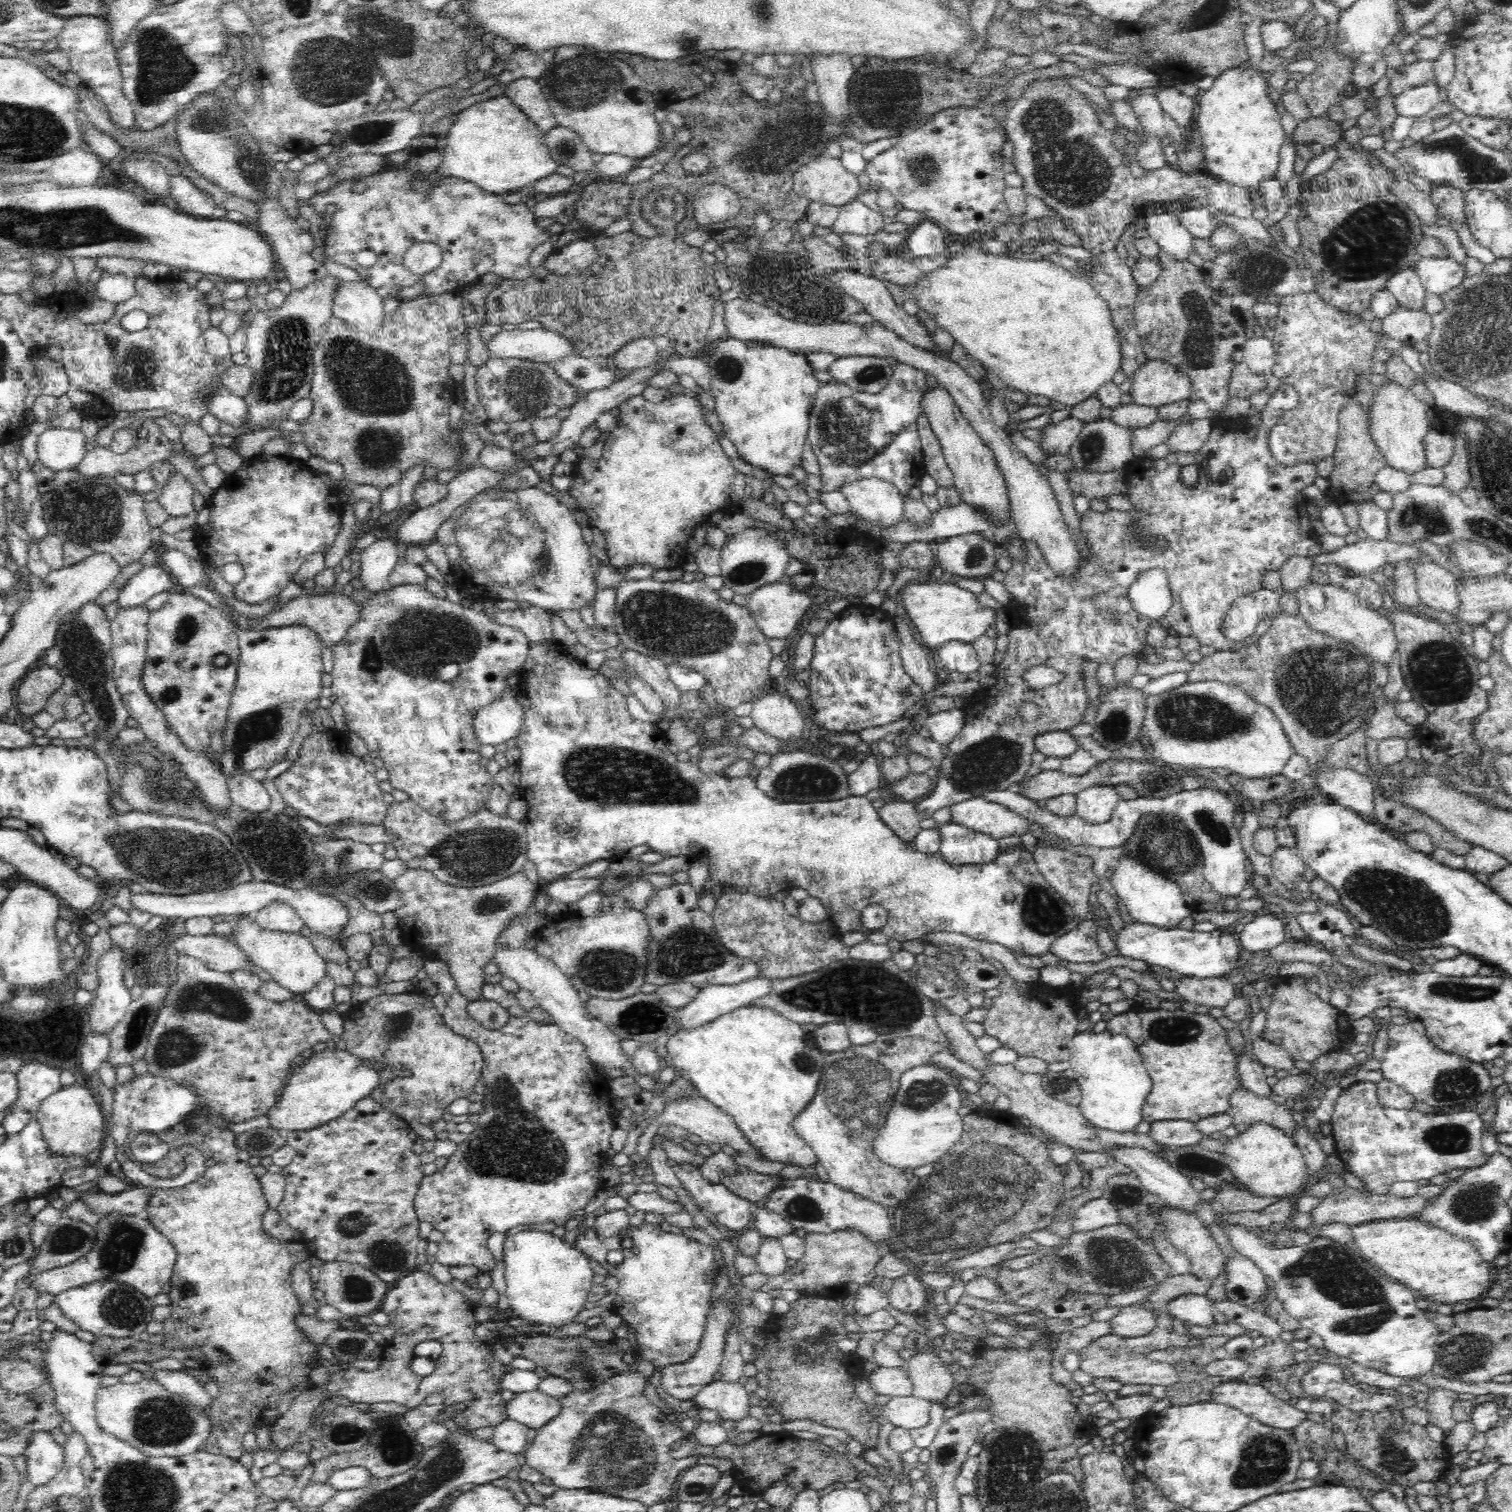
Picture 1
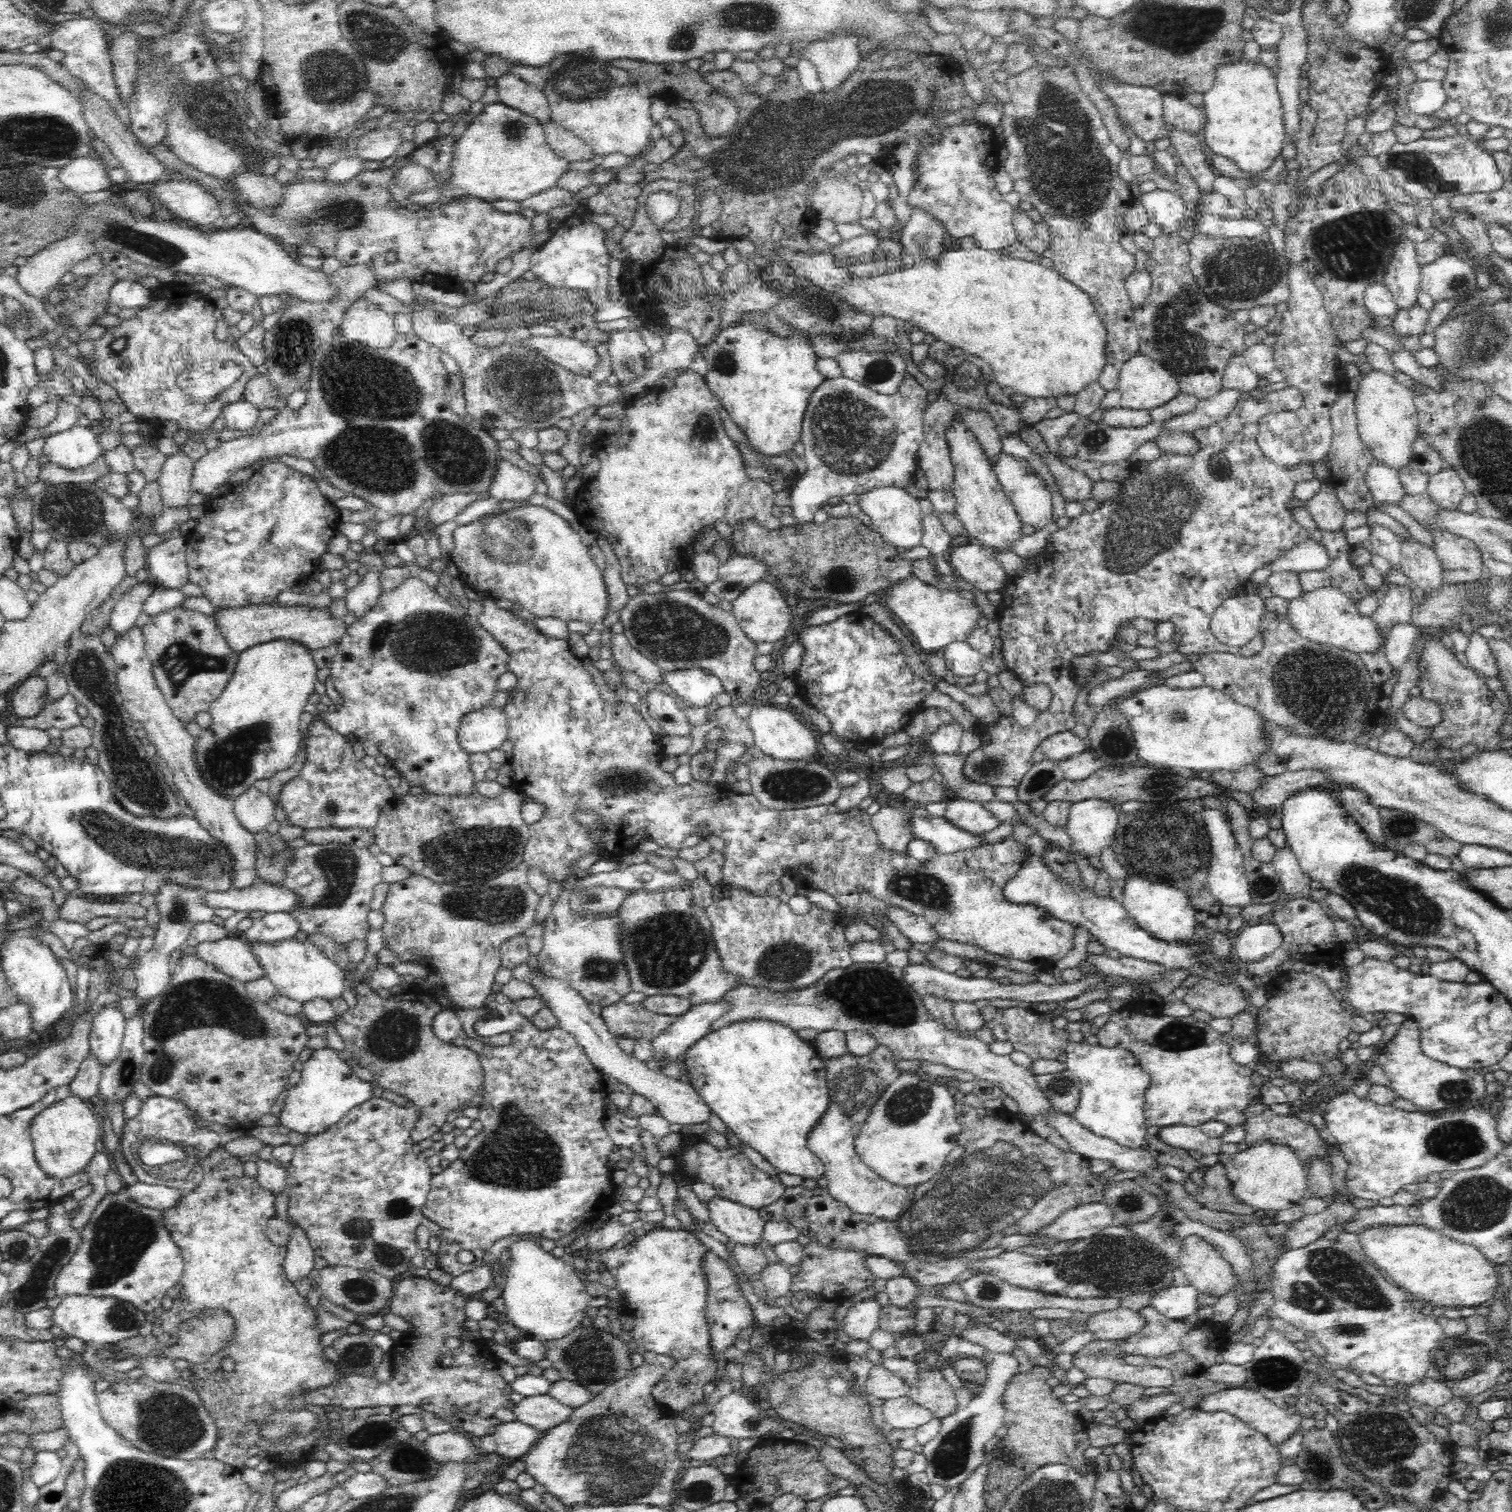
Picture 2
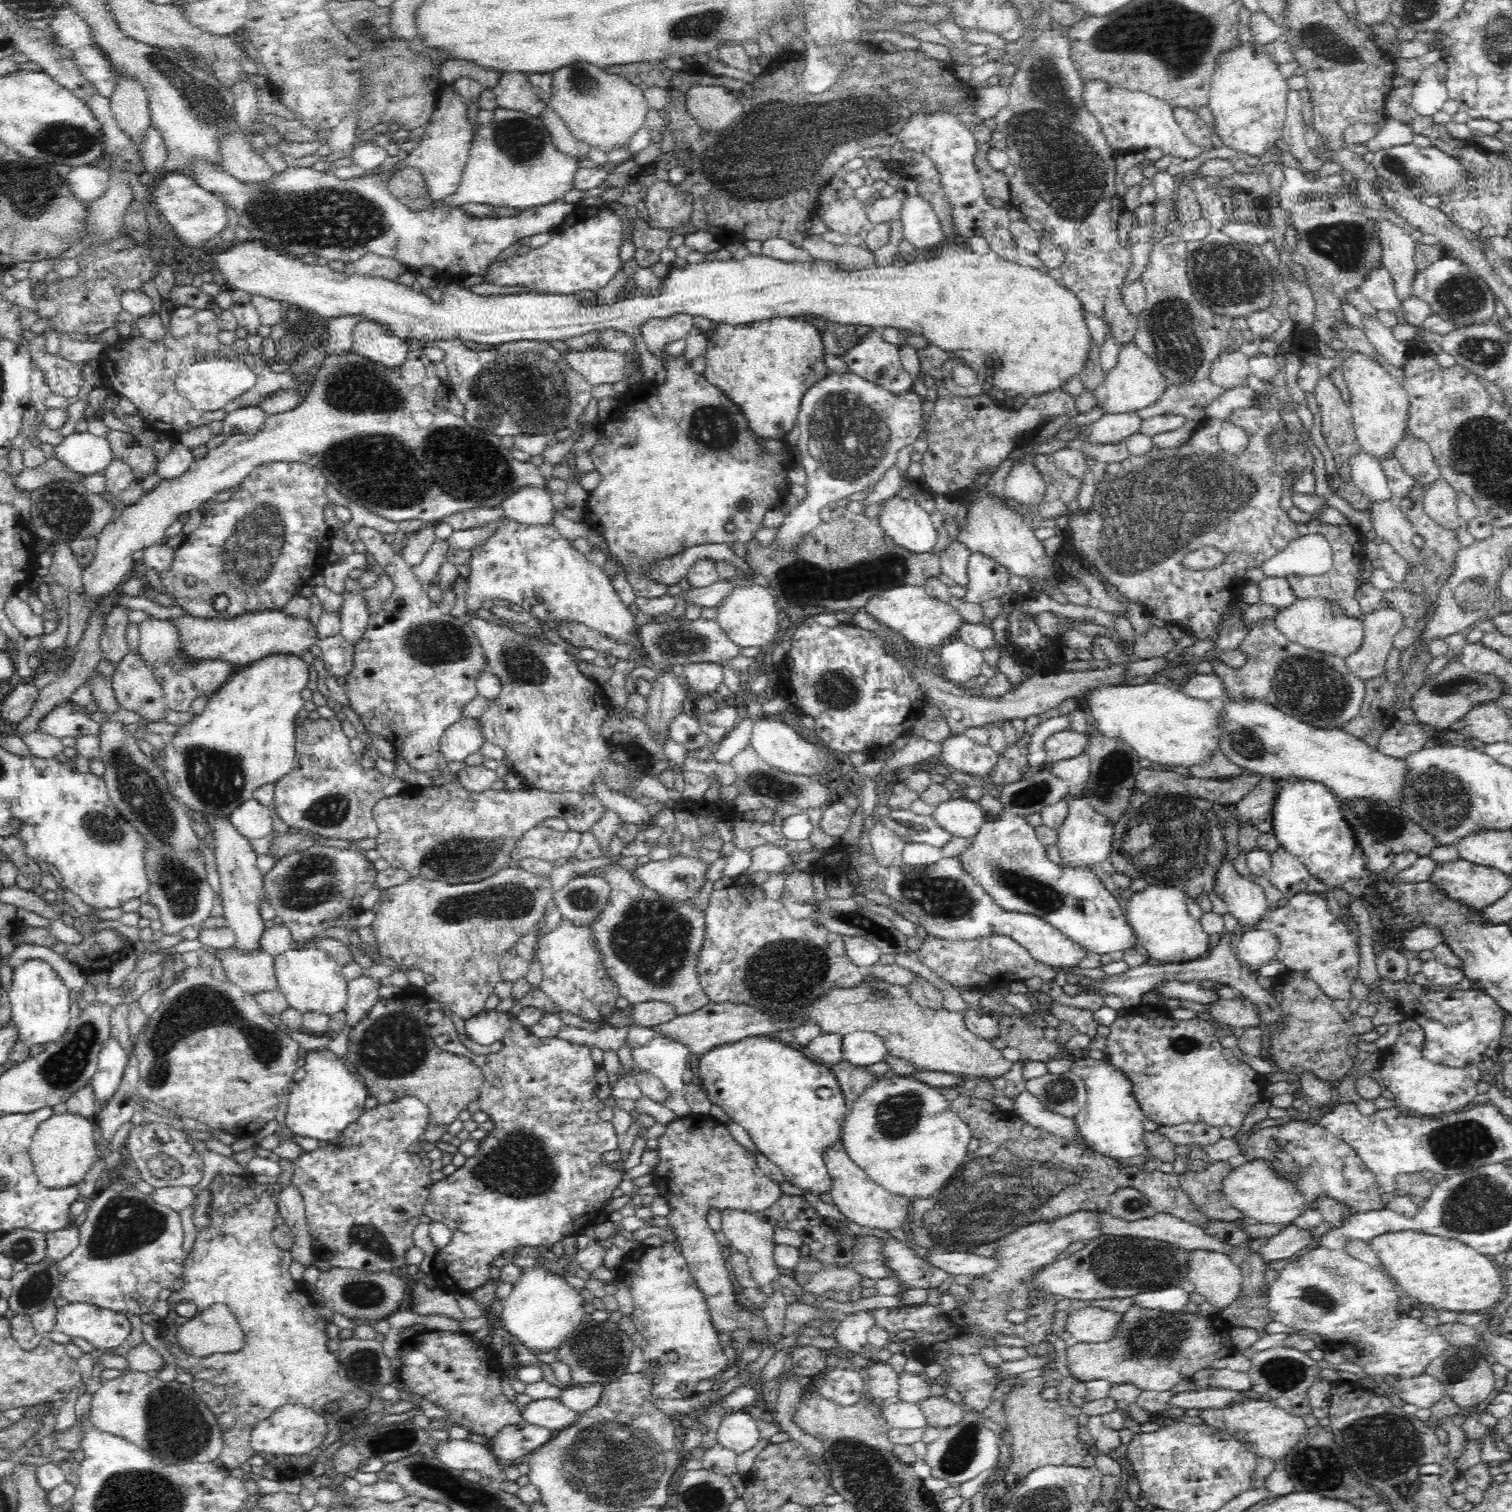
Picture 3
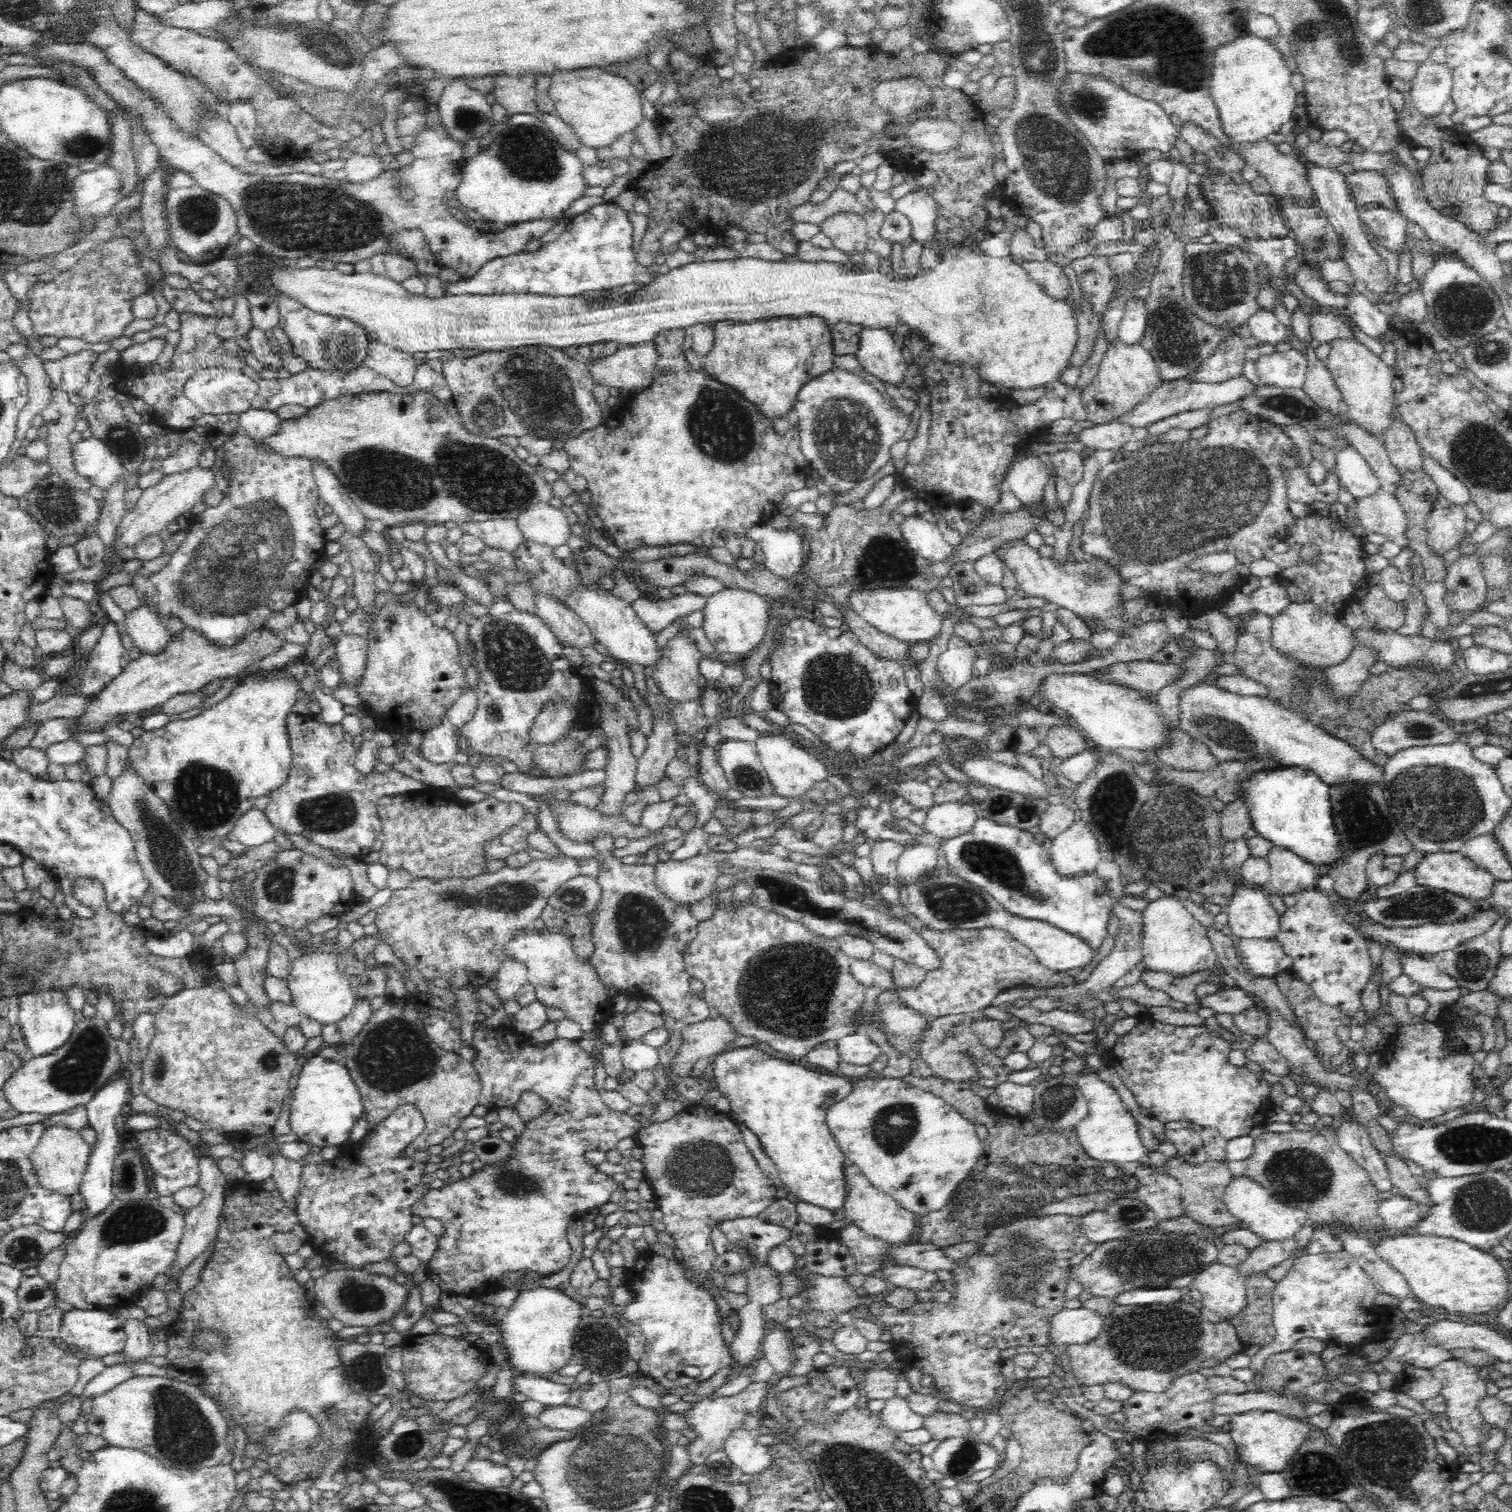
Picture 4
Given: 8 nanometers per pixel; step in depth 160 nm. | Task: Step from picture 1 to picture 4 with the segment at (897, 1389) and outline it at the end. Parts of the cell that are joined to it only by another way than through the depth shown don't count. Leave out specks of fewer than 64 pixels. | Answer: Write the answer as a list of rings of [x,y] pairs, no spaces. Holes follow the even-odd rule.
[[[871,1368],[865,1374],[863,1401],[894,1398],[896,1384],[898,1384],[898,1371],[891,1371],[888,1368]]]

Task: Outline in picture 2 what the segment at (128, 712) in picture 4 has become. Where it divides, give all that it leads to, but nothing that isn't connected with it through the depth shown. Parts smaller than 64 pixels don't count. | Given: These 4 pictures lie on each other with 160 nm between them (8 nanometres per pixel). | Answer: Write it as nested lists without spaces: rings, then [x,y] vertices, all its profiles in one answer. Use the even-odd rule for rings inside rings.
[[[248,605],[241,608],[223,609],[214,616],[218,637],[226,642],[228,648],[236,655],[242,654],[254,646],[270,642],[297,642],[308,651],[328,648],[330,644],[340,641],[348,626],[341,618],[333,618],[330,608],[316,610],[310,606]]]

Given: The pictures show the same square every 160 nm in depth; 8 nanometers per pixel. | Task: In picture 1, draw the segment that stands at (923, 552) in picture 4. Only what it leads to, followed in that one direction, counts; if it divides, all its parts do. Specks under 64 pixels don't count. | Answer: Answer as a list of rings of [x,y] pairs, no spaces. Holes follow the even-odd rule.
[[[864,478],[864,480],[852,482],[844,486],[842,493],[846,495],[850,506],[860,518],[860,521],[868,521],[881,528],[892,528],[902,524],[905,518],[905,498],[897,486],[884,482],[878,478]]]

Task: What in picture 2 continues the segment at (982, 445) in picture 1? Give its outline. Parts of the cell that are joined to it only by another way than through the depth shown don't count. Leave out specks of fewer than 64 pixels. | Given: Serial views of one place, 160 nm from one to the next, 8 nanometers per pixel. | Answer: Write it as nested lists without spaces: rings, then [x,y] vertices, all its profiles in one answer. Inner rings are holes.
[[[961,421],[953,422],[948,438],[954,463],[952,492],[957,500],[955,516],[964,524],[969,542],[998,554],[1012,552],[1014,544],[1024,538],[1022,519],[1006,496],[980,443]]]

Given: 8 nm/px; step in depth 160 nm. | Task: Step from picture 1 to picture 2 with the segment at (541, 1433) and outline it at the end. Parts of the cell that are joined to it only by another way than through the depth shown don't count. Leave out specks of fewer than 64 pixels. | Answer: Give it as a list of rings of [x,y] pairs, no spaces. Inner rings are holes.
[[[644,1351],[644,1363],[631,1368],[624,1378],[611,1382],[584,1406],[574,1408],[574,1414],[566,1422],[545,1432],[540,1442],[528,1454],[518,1459],[526,1465],[530,1476],[536,1478],[540,1486],[556,1496],[567,1510],[576,1506],[620,1506],[624,1504],[646,1504],[666,1508],[675,1503],[676,1488],[684,1454],[678,1451],[678,1422],[674,1422],[675,1411],[660,1404],[652,1394],[656,1382],[668,1370],[672,1370],[676,1360],[666,1354]]]

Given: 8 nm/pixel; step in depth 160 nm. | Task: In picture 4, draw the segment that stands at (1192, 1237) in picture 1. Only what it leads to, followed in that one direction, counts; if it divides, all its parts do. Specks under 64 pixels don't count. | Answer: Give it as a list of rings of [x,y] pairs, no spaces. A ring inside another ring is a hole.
[[[1214,1262],[1192,1282],[1192,1287],[1202,1293],[1202,1304],[1212,1312],[1222,1314],[1226,1321],[1240,1314],[1247,1303],[1247,1288],[1238,1271],[1222,1263]]]

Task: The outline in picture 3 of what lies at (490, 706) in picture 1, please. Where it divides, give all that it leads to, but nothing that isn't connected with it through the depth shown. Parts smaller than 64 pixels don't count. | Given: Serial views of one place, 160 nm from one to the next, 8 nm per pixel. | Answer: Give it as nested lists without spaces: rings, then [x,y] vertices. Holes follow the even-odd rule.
[[[462,717],[444,730],[440,736],[439,751],[448,761],[464,763],[470,754],[480,750],[485,743],[478,719]]]

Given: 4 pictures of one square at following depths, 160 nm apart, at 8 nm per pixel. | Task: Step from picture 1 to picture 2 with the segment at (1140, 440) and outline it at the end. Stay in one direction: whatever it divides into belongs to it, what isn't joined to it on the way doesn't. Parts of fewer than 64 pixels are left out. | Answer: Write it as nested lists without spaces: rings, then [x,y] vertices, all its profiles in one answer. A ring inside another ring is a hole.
[[[1222,389],[1208,399],[1202,399],[1194,410],[1164,421],[1164,431],[1180,430],[1191,433],[1197,428],[1212,426],[1228,418],[1234,407],[1240,402],[1238,390]]]

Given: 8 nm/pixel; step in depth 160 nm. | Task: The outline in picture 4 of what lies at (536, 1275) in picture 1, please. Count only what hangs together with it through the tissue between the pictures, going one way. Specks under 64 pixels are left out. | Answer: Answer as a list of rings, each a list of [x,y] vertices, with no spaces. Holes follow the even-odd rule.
[[[536,1286],[520,1291],[507,1314],[494,1323],[502,1333],[500,1345],[506,1350],[508,1363],[520,1374],[549,1378],[575,1361],[574,1335],[581,1321],[581,1305],[557,1288]]]

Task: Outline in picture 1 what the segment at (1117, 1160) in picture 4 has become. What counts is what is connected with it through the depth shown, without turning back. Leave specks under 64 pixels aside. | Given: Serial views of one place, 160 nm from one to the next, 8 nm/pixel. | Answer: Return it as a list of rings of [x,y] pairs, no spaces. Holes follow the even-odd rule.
[[[1107,1029],[1102,1032],[1086,1031],[1077,1033],[1070,1040],[1071,1070],[1076,1074],[1076,1081],[1081,1089],[1078,1106],[1082,1117],[1091,1126],[1114,1133],[1136,1133],[1138,1124],[1143,1121],[1143,1107],[1153,1088],[1153,1082],[1143,1066],[1142,1055],[1129,1038],[1121,1034],[1110,1034]]]

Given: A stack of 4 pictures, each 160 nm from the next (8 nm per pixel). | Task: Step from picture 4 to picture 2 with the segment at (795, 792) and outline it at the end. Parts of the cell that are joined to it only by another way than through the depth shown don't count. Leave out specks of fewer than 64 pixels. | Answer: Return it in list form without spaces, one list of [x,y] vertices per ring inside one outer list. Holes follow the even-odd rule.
[[[772,703],[758,707],[753,706],[748,720],[750,730],[754,733],[753,746],[756,746],[764,756],[769,756],[776,760],[820,761],[818,742],[816,742],[810,730],[797,720],[797,717],[794,715],[794,710],[792,711],[790,706],[776,706]]]

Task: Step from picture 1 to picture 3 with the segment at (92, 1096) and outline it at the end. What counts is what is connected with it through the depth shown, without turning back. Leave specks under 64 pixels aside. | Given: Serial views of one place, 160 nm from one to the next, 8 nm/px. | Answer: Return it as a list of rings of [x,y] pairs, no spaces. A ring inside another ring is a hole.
[[[62,1113],[49,1117],[37,1129],[30,1148],[33,1171],[50,1189],[62,1189],[78,1184],[98,1156],[98,1144],[94,1142],[94,1120],[78,1117],[78,1114]]]

